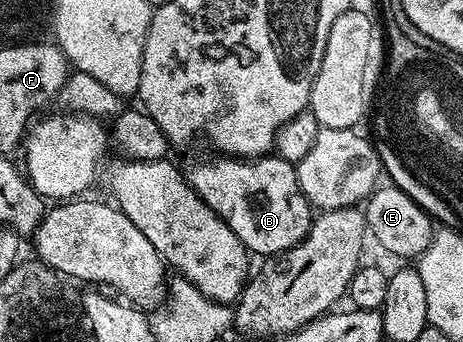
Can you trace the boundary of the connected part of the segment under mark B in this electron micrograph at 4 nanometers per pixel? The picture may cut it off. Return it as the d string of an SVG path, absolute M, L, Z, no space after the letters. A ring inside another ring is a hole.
M214 155L211 161L198 161L188 169L188 180L190 185L236 231L236 239L244 243L251 254L273 255L280 251L288 251L296 247L308 235L312 220L312 206L308 199L300 191L298 182L298 171L296 165L288 162L277 155L255 157L253 159L239 159L229 155Z

